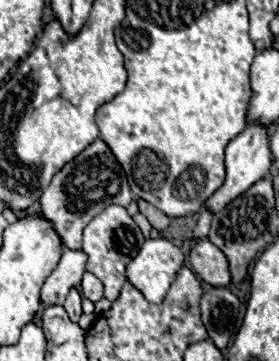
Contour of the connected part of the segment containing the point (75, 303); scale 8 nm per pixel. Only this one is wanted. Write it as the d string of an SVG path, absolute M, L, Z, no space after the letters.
M72 289L68 293L66 303L64 303L64 309L66 309L66 313L68 313L68 317L72 321L78 321L80 319L80 315L82 315L82 295L80 295L78 289Z

